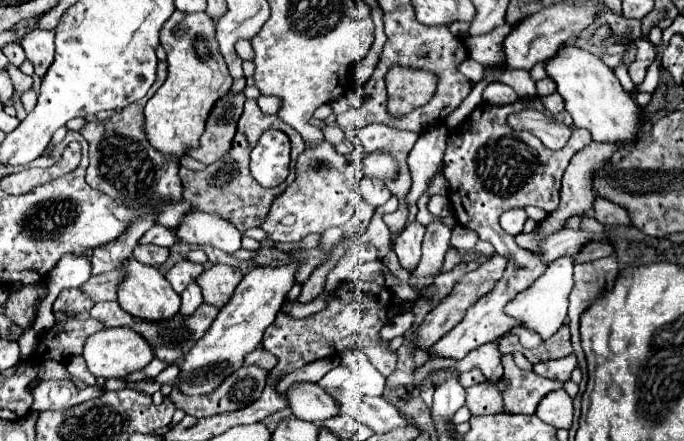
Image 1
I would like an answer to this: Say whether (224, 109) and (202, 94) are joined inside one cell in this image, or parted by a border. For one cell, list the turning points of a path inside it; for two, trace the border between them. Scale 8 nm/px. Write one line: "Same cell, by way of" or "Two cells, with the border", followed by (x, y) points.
Two cells, with the border (186, 154), (189, 148), (199, 145), (201, 134), (205, 131), (208, 115), (210, 115), (210, 111), (214, 108), (215, 102), (226, 96), (230, 90)

